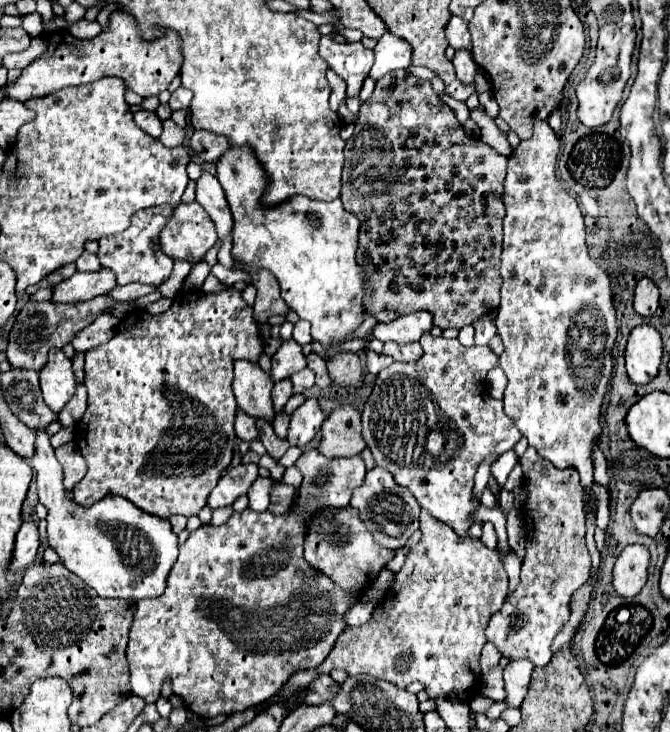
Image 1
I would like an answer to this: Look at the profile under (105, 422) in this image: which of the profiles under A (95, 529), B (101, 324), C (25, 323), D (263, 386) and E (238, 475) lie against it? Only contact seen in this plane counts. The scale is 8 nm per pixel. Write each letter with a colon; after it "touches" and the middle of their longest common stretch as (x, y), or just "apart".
A: touches (125, 499)
B: touches (107, 340)
C: touches (127, 312)
D: touches (232, 376)
E: touches (215, 485)

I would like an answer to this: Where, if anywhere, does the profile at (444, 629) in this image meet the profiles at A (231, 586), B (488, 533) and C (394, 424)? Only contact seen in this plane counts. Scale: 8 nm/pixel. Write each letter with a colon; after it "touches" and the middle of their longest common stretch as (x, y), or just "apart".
A: touches (321, 662)
B: touches (485, 544)
C: touches (443, 522)

